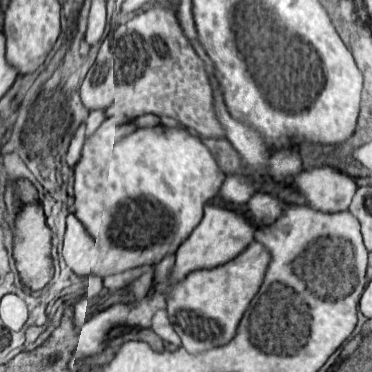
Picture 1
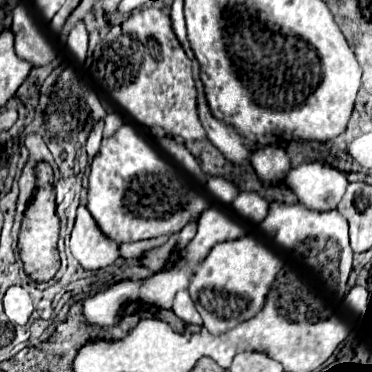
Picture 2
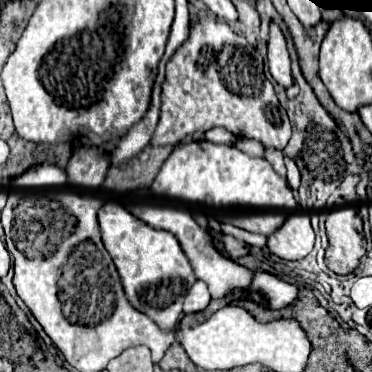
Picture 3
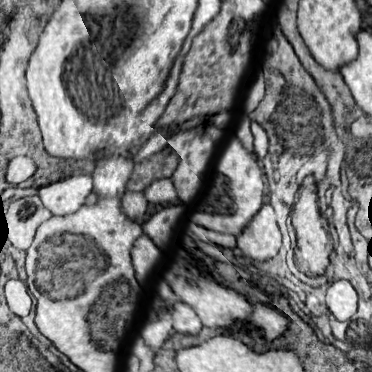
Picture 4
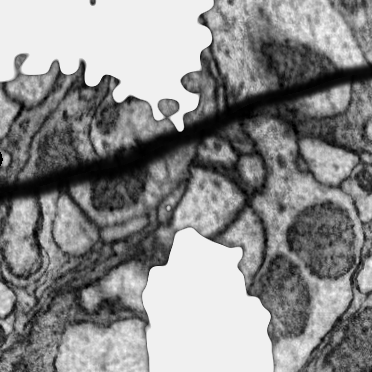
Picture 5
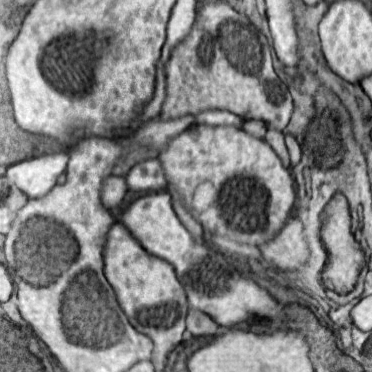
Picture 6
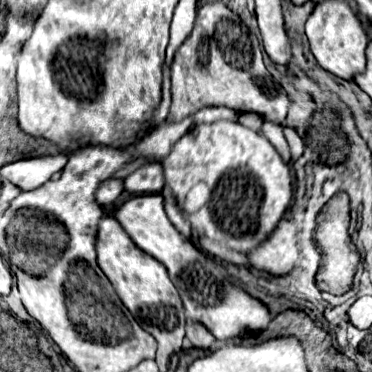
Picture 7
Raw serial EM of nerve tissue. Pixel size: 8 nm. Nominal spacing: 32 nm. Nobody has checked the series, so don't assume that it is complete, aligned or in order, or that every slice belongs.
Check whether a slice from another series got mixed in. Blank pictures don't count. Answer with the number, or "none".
none

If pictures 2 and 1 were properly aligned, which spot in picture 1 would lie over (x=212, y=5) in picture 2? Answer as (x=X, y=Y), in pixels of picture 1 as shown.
(x=223, y=7)

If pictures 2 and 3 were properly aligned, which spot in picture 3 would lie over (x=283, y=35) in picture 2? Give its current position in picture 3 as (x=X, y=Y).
(x=74, y=36)

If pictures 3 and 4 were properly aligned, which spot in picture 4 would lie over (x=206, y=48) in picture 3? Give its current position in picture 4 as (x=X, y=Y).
(x=237, y=19)

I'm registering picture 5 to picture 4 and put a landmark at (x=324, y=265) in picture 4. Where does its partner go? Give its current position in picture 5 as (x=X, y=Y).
(x=10, y=265)

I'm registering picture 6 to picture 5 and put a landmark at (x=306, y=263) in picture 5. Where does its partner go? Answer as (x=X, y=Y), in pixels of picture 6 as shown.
(x=60, y=274)

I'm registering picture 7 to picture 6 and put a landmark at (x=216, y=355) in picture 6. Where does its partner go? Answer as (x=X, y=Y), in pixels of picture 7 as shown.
(x=211, y=367)

